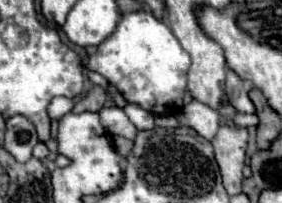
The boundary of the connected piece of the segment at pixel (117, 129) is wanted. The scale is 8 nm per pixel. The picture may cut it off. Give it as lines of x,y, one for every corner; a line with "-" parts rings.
105,107
99,111
99,117
101,117
101,125
105,127
107,133
121,135
121,137
131,139
131,141
137,137
137,127
129,121
129,117
125,115
123,109

